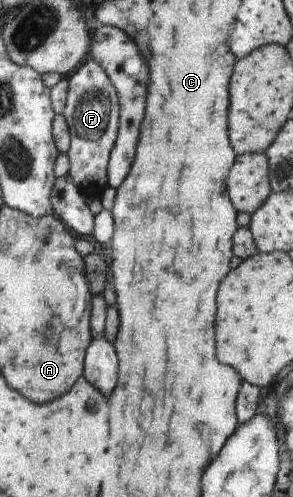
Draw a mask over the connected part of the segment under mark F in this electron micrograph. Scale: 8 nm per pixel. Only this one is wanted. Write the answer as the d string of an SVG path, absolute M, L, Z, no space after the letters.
M93 58L83 62L75 74L67 77L69 88L65 98L63 115L70 125L70 169L69 176L81 192L93 192L93 196L101 196L107 186L107 162L110 153L117 144L120 104L118 94L110 76Z

